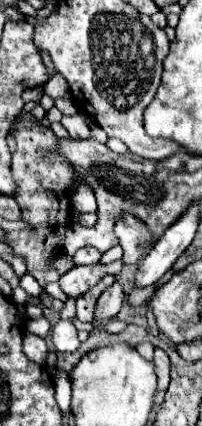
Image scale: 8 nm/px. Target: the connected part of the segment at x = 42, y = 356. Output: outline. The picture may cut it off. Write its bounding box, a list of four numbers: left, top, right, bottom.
[22,333,48,365]

